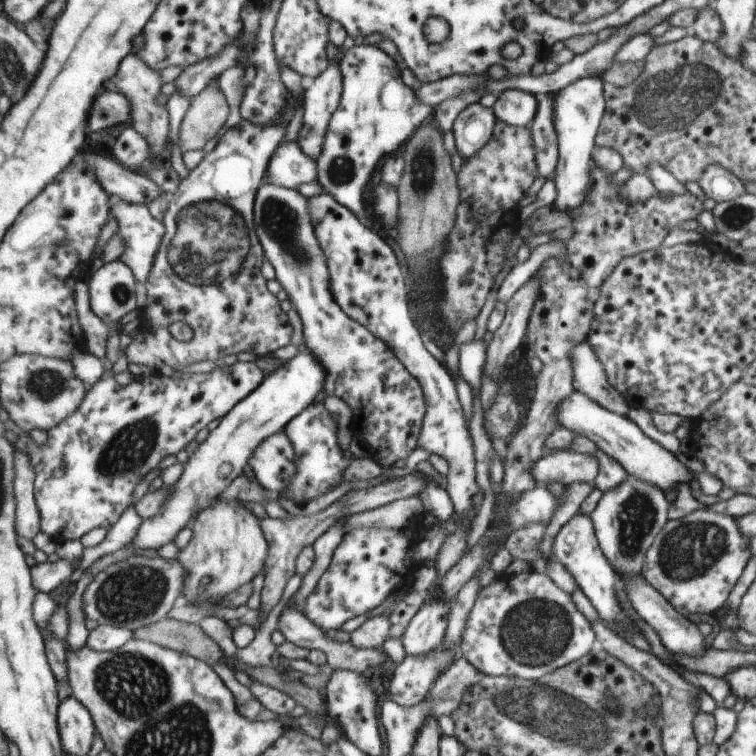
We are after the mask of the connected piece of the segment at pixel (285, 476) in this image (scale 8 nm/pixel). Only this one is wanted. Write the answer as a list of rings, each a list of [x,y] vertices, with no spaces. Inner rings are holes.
[[[284,431],[276,432],[260,444],[249,468],[254,471],[266,490],[272,494],[282,494],[282,490],[296,474],[294,448]]]

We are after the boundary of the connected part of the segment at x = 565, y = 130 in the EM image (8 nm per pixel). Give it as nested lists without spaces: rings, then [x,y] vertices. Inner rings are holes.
[[[599,76],[586,77],[576,80],[554,94],[554,128],[559,156],[553,180],[557,190],[553,205],[562,212],[580,208],[586,202],[586,196],[592,188],[592,148],[595,146],[595,138],[605,113],[603,85],[604,82]]]

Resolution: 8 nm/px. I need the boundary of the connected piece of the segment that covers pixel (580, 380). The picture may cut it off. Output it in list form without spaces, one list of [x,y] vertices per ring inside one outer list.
[[[588,340],[572,348],[570,360],[572,360],[574,375],[572,384],[575,390],[596,401],[602,408],[626,417],[630,410],[627,400],[608,382],[602,362],[598,360]]]

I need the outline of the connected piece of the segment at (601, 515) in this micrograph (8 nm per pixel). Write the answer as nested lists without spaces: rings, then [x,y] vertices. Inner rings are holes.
[[[630,474],[620,486],[616,486],[616,490],[602,493],[596,508],[589,516],[600,548],[615,569],[618,579],[621,579],[620,584],[623,580],[642,574],[647,552],[668,522],[668,508],[670,504],[660,488],[642,482]]]

